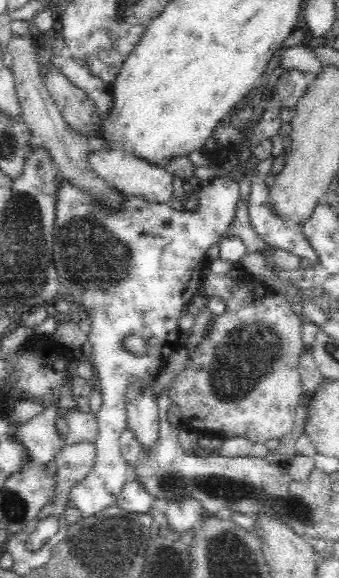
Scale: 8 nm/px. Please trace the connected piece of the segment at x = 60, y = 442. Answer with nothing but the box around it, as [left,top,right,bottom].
[18,381,76,465]

